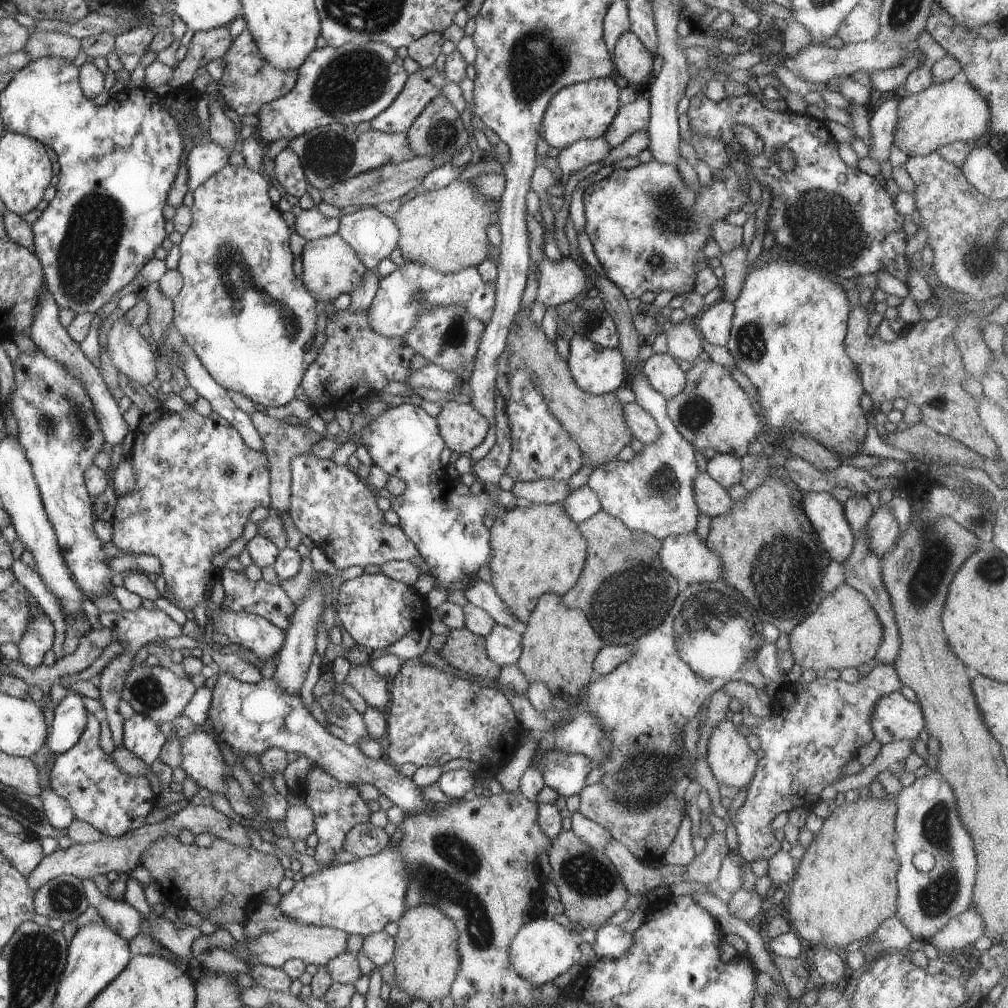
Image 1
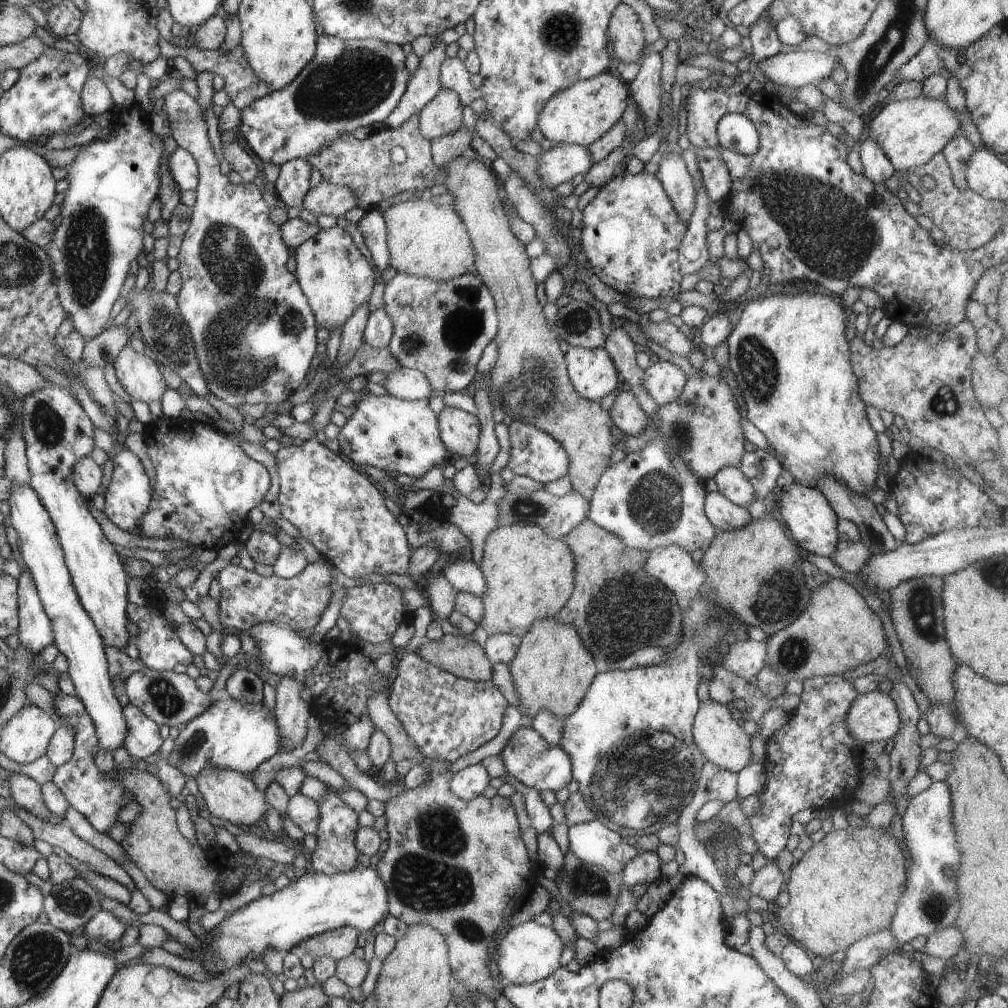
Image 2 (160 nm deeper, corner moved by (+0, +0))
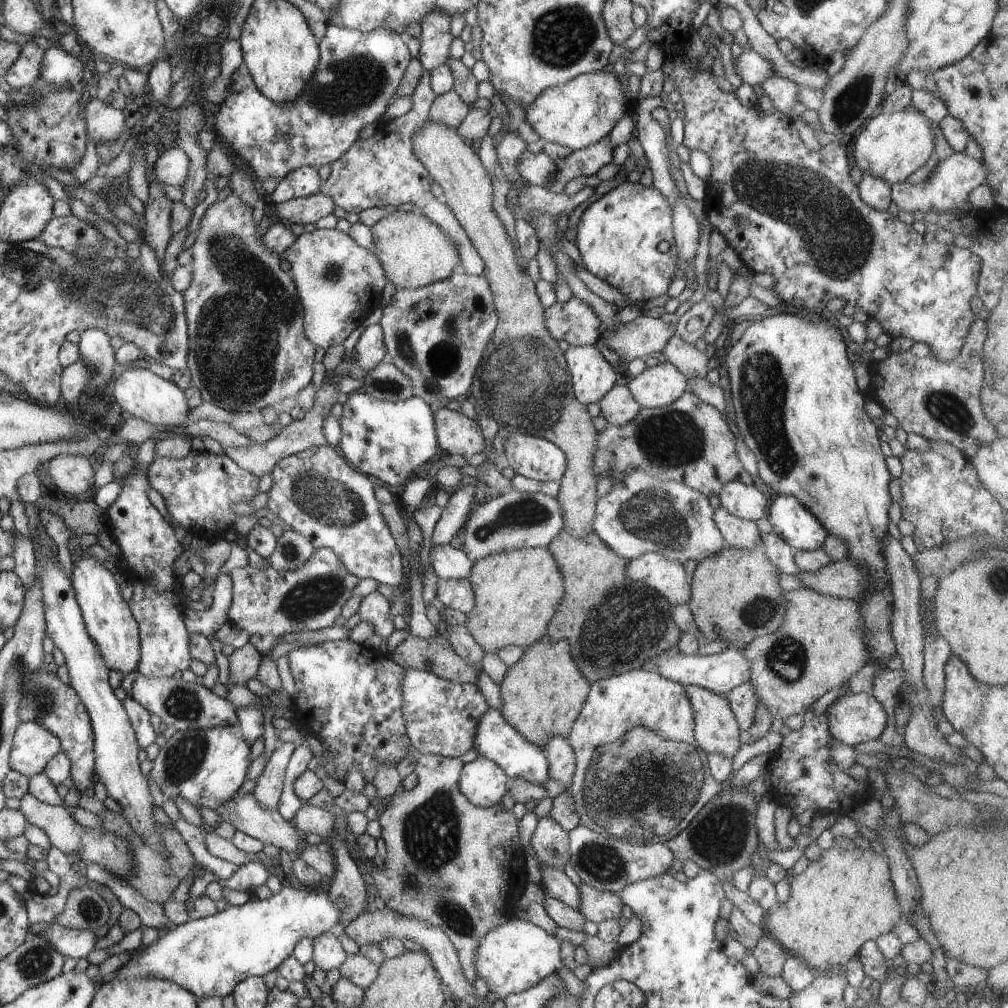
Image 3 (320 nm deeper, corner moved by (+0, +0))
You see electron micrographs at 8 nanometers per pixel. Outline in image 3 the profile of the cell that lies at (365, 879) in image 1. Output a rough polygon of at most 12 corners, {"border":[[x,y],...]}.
{"border":[[287,881],[166,931],[101,982],[153,978],[199,999],[262,977],[341,927]]}

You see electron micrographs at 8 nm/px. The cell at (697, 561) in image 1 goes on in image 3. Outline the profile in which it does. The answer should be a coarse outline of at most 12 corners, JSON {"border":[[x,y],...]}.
{"border":[[658,553],[630,559],[625,575],[685,604],[691,580],[683,564]]}

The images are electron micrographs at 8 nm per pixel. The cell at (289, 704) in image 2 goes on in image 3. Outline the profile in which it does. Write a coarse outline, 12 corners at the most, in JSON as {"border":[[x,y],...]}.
{"border":[[278,743],[253,795],[267,811],[278,810],[284,773],[294,743]]}

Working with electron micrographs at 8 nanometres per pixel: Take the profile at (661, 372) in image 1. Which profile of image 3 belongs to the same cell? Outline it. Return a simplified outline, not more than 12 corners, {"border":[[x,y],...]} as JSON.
{"border":[[670,361],[648,367],[627,387],[641,407],[668,407],[688,390]]}

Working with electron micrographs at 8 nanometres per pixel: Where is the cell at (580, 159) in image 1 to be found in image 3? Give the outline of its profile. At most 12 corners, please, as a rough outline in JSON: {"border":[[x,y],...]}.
{"border":[[544,152],[520,155],[524,182],[547,188],[556,161]]}

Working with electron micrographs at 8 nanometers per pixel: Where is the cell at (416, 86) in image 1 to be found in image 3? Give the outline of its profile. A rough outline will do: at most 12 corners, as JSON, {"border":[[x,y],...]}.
{"border":[[428,11],[418,60],[430,72],[449,58],[451,16]]}

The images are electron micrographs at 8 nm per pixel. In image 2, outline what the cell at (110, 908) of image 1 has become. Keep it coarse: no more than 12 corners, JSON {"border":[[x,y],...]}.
{"border":[[100,909],[84,926],[88,944],[114,942],[128,927]]}

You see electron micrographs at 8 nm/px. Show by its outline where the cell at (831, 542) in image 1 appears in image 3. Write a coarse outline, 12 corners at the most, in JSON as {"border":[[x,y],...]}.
{"border":[[778,495],[767,519],[797,551],[828,536],[793,496]]}

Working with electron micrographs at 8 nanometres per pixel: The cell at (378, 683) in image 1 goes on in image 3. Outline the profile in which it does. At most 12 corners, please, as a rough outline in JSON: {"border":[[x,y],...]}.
{"border":[[412,746],[378,818],[386,908],[441,927],[474,983],[528,883],[518,822]]}

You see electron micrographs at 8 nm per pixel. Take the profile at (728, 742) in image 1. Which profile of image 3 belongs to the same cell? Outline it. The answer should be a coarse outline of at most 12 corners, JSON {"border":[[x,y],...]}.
{"border":[[686,685],[695,739],[707,753],[736,755],[740,727],[730,703]]}

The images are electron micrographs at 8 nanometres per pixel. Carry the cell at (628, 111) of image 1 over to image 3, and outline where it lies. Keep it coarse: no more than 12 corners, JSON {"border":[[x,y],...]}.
{"border":[[608,137],[557,159],[547,189],[564,192],[577,176],[592,176],[613,162]]}

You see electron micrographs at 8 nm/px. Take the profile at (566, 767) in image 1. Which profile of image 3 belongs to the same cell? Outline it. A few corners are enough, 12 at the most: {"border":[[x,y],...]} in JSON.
{"border":[[488,709],[473,745],[510,777],[544,784],[543,750]]}

